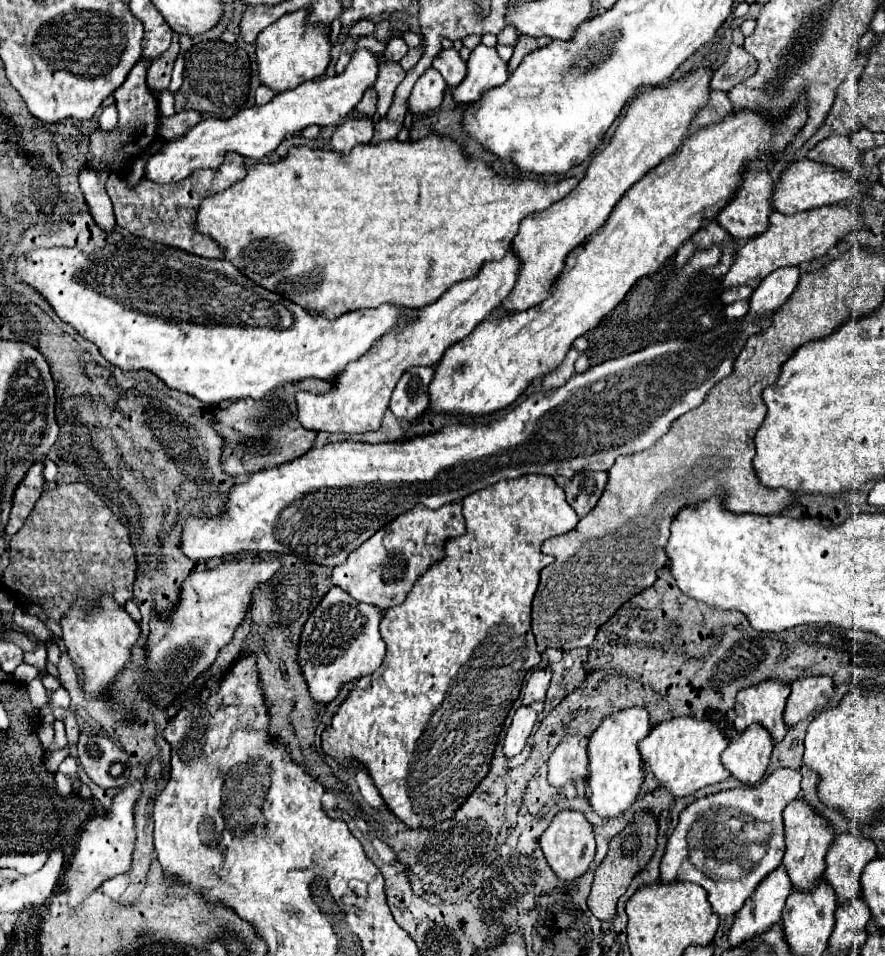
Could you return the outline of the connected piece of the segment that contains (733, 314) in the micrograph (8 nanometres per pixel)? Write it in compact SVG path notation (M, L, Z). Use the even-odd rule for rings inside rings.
M737 300L737 302L725 306L725 316L727 318L741 318L747 314L747 310L749 310L749 300Z

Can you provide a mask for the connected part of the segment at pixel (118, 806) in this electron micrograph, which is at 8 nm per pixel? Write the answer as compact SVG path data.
M133 782L125 790L117 792L113 798L111 810L105 812L103 818L91 818L79 836L75 856L67 868L67 874L63 878L63 884L69 892L69 906L77 906L83 902L85 896L89 896L93 890L101 886L103 880L123 874L131 866L131 852L135 846L135 830L133 830L133 804L137 802L141 794L141 784Z

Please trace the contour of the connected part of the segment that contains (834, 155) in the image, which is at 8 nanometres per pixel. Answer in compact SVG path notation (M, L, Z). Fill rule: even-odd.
M829 136L821 140L815 148L809 150L807 158L815 162L833 164L837 168L845 168L857 182L865 180L865 168L861 164L861 154L853 148L849 136Z

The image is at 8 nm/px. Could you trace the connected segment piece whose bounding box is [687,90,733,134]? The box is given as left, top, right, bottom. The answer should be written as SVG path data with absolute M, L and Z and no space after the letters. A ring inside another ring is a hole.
M711 90L709 92L709 102L707 106L703 106L703 110L699 114L695 114L695 118L691 120L689 124L689 132L695 132L695 130L701 130L713 122L723 122L725 116L731 114L731 102L727 100L727 94L725 92L717 92L717 90Z

